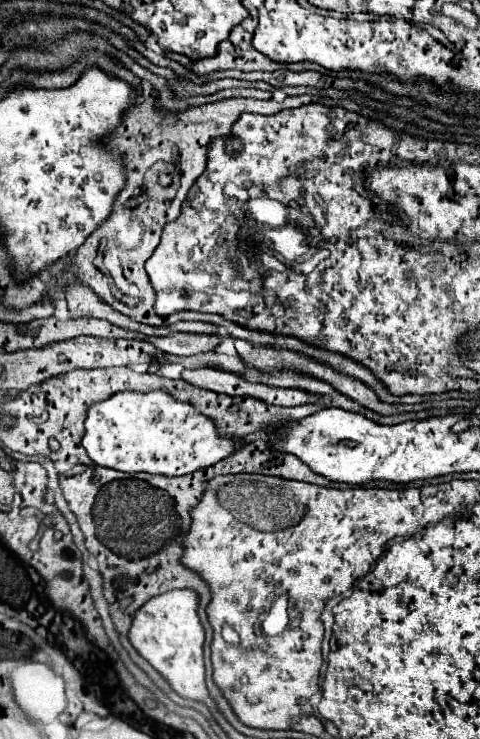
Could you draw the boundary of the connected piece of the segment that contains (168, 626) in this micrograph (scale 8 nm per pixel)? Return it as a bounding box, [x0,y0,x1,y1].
[128,590,218,710]

